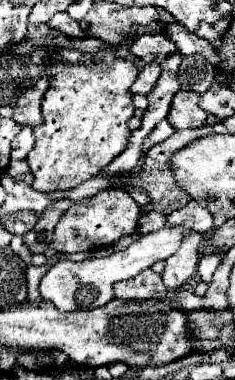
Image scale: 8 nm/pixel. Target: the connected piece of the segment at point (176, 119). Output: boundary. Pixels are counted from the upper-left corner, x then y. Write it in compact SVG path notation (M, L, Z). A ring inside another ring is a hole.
M179 91L175 99L171 101L171 111L167 115L167 121L175 129L193 129L203 125L213 125L217 119L211 119L201 107L199 107L199 95L191 91Z

